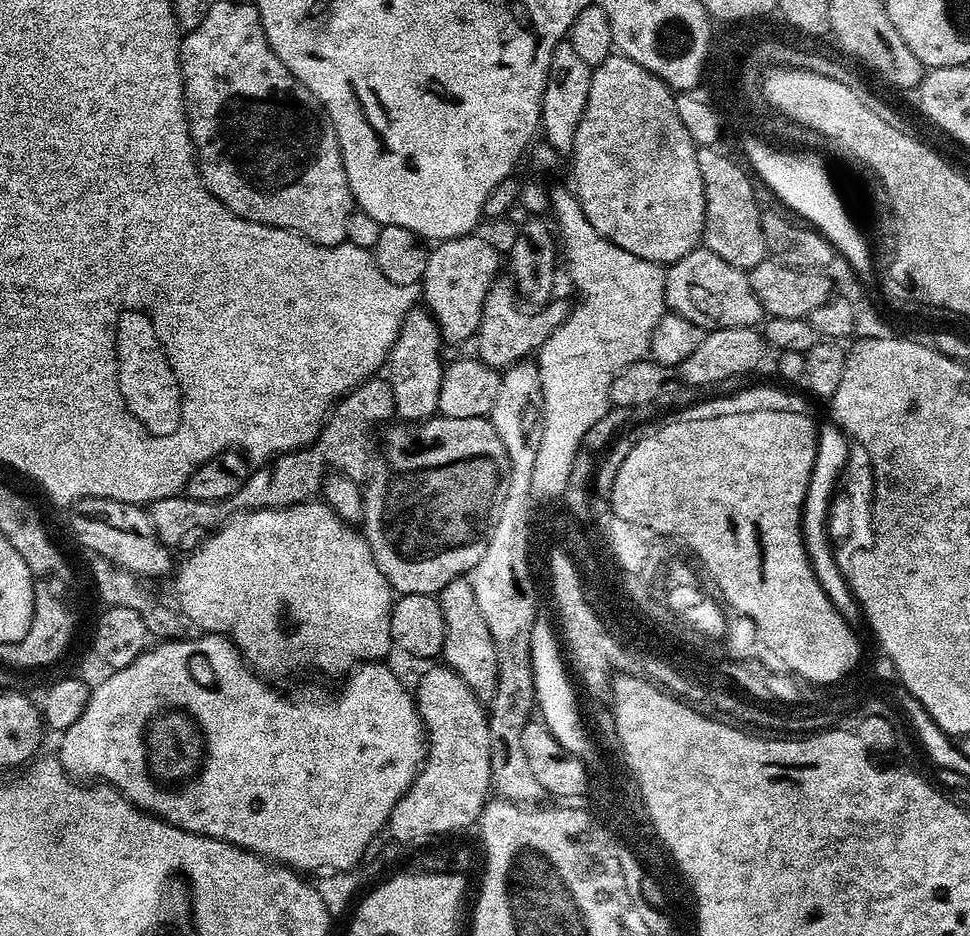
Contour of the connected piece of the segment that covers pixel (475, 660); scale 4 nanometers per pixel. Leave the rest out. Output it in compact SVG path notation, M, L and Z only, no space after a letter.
M471 579L451 580L438 594L438 599L446 626L443 663L459 674L481 702L491 702L498 686L498 650L494 650L494 638L490 638L486 618L482 618L482 610L478 610L478 598L474 598Z

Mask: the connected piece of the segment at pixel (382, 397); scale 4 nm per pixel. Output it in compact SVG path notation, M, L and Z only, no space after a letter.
M387 379L364 380L336 402L328 413L328 419L324 421L320 435L313 443L291 452L279 453L271 462L253 467L245 484L227 500L200 501L185 494L153 500L147 514L152 520L159 542L172 554L191 554L213 532L245 512L307 504L321 491L324 477L329 470L346 474L346 478L357 482L363 481L369 475L368 463L372 456L374 460L372 439L376 436L376 427L384 423L387 425L387 420L395 416L394 390Z

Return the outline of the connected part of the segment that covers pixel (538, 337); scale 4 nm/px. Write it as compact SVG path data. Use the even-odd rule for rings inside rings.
M496 279L482 306L482 318L474 337L475 355L486 366L503 370L539 353L546 338L550 338L550 334L554 334L554 330L558 330L558 326L562 326L568 317L570 304L560 299L553 298L546 306L525 306L516 295L516 287L512 285L511 279Z

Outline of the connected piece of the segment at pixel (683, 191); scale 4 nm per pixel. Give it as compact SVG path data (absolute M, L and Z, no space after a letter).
M613 54L595 65L592 70L590 82L590 98L586 102L586 110L582 114L582 122L578 122L578 134L574 138L574 146L570 153L572 159L572 180L574 191L586 218L590 218L590 226L602 234L614 246L622 246L622 250L630 250L638 258L646 258L650 262L667 266L675 260L681 260L686 254L690 254L701 243L704 236L704 219L706 218L706 198L704 197L704 183L702 182L702 170L698 170L698 158L696 157L697 144L691 140L690 134L678 116L675 108L676 97L673 89L669 88L663 80L659 80L653 72L647 72L638 62L630 58Z

